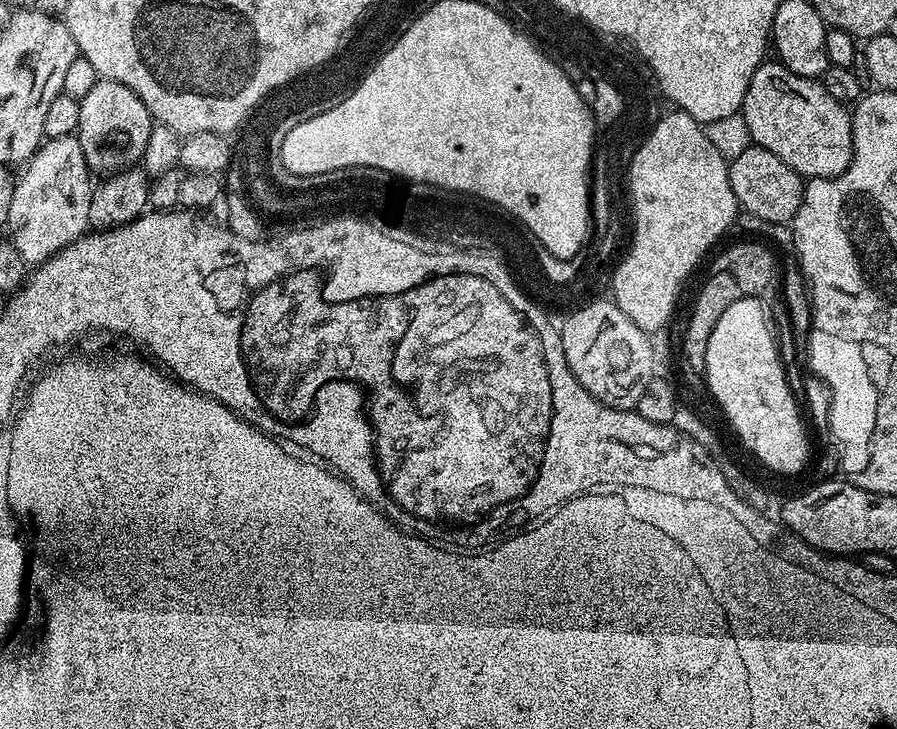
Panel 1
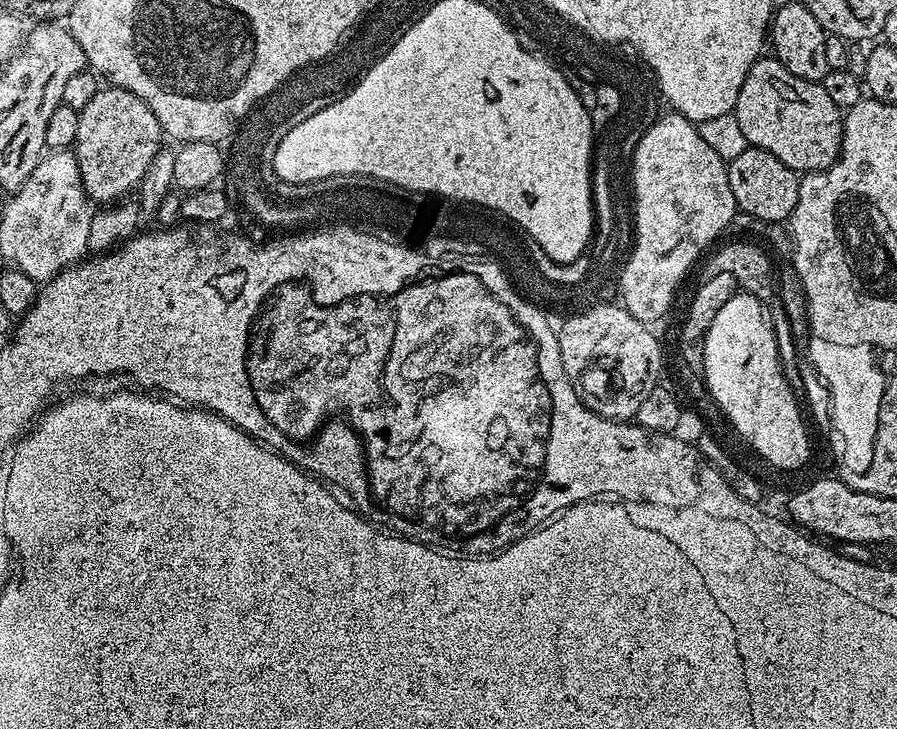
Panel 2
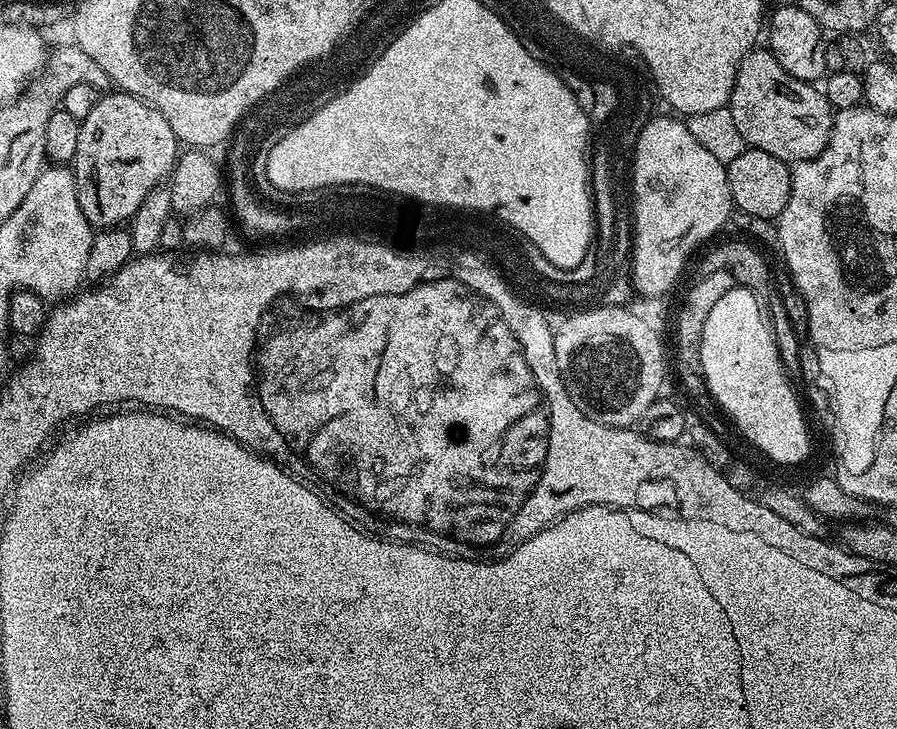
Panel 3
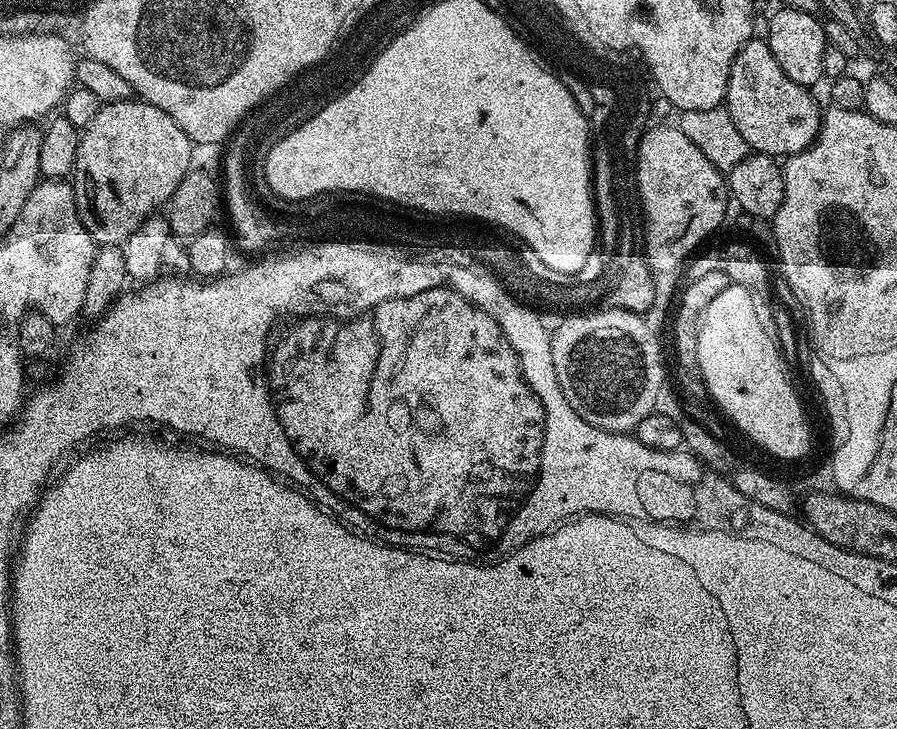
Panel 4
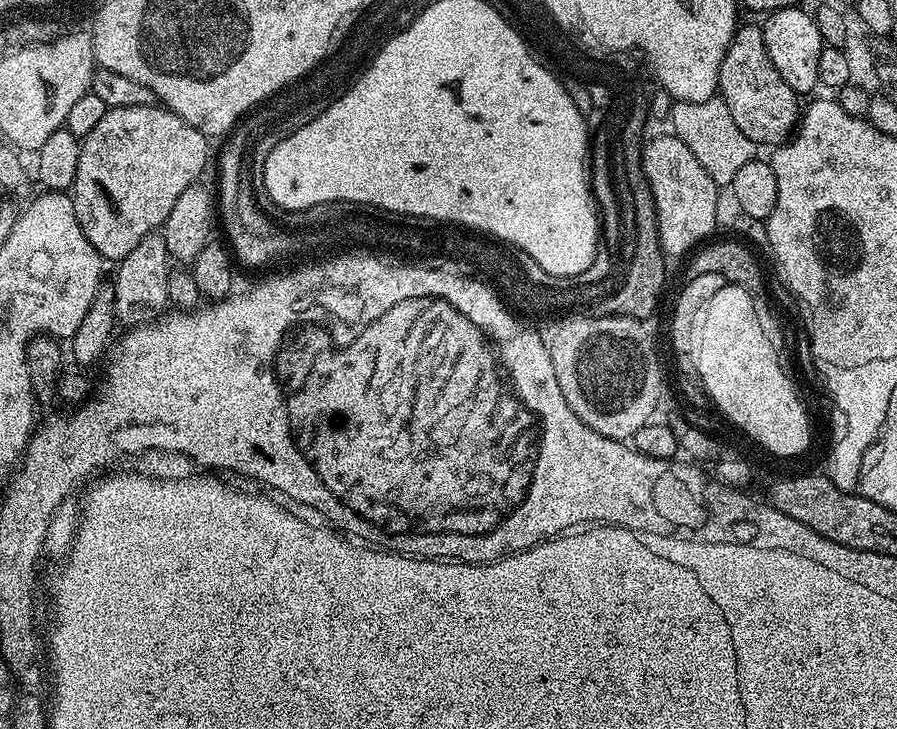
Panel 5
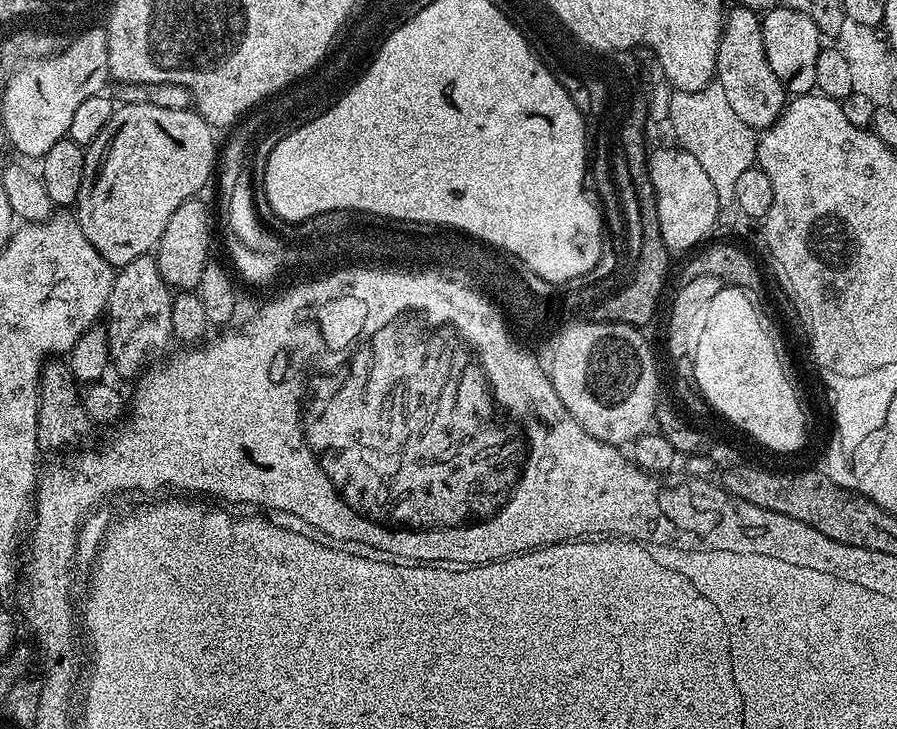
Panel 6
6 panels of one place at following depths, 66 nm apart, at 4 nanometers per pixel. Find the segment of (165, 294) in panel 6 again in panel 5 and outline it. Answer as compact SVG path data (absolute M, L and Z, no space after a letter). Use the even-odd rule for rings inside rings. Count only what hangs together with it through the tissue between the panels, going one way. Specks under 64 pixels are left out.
M159 231L150 233L126 258L115 265L116 280L116 315L125 325L135 326L155 320L169 307L168 273L170 257L166 250L166 242ZM169 264L169 265L168 265ZM164 308L164 309L163 309Z

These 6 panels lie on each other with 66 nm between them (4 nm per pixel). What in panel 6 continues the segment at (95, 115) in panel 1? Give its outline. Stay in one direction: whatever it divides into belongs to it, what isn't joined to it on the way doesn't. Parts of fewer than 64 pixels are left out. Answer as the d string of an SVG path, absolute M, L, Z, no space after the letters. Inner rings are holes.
M120 104L113 111L110 122L106 122L106 126L102 126L98 138L94 138L94 142L87 144L84 154L84 169L82 170L82 186L78 190L74 215L76 221L82 226L82 234L86 234L86 238L92 243L94 250L98 250L98 254L102 254L102 258L106 258L106 262L111 264L113 269L119 270L123 264L134 262L134 258L149 255L160 243L162 230L166 230L166 222L170 222L174 210L178 210L178 206L182 206L182 202L199 197L200 191L207 186L208 179L211 176L213 179L214 169L218 164L218 144L216 146L212 132L214 132L213 125L205 122L199 112L195 110L166 110L162 106Z

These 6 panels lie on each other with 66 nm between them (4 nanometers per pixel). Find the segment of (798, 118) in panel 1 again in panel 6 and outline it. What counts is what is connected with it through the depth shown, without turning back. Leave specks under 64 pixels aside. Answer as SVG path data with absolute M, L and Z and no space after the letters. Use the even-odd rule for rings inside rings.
M739 6L729 7L724 17L724 33L718 42L715 83L720 84L727 101L746 126L763 130L784 112L786 89L784 83L770 70L766 46L762 42L762 20L754 10Z

